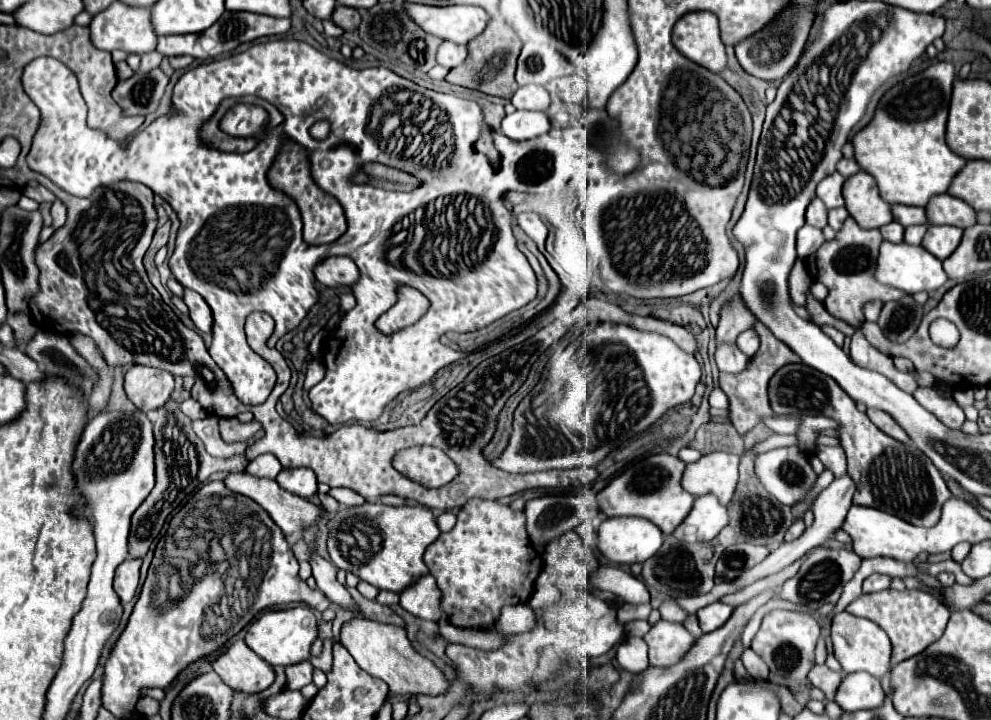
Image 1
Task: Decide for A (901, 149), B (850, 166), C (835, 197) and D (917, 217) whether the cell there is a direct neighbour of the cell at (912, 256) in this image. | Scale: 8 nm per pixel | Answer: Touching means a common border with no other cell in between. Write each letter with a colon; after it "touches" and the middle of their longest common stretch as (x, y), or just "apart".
A: apart
B: apart
C: apart
D: apart

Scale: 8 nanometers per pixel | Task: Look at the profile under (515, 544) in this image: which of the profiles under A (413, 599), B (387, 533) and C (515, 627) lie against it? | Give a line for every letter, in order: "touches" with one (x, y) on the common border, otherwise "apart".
A: touches (441, 593)
B: touches (424, 552)
C: touches (505, 605)

